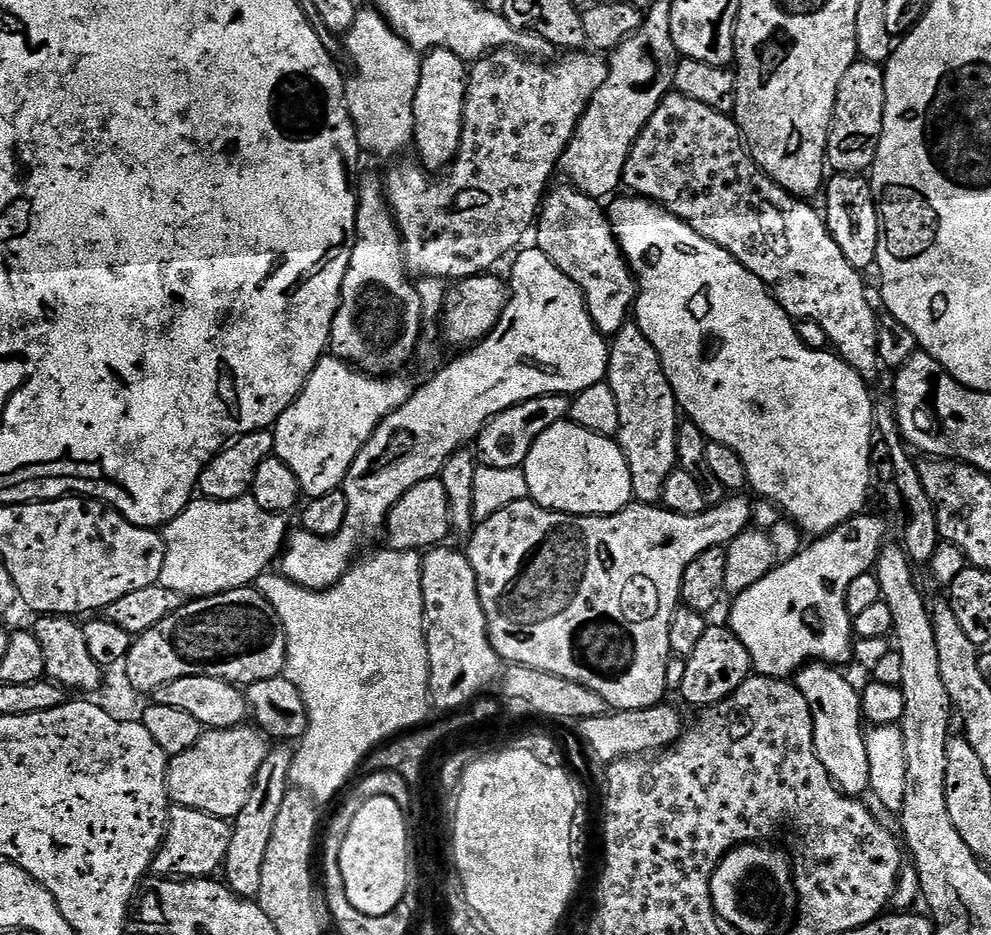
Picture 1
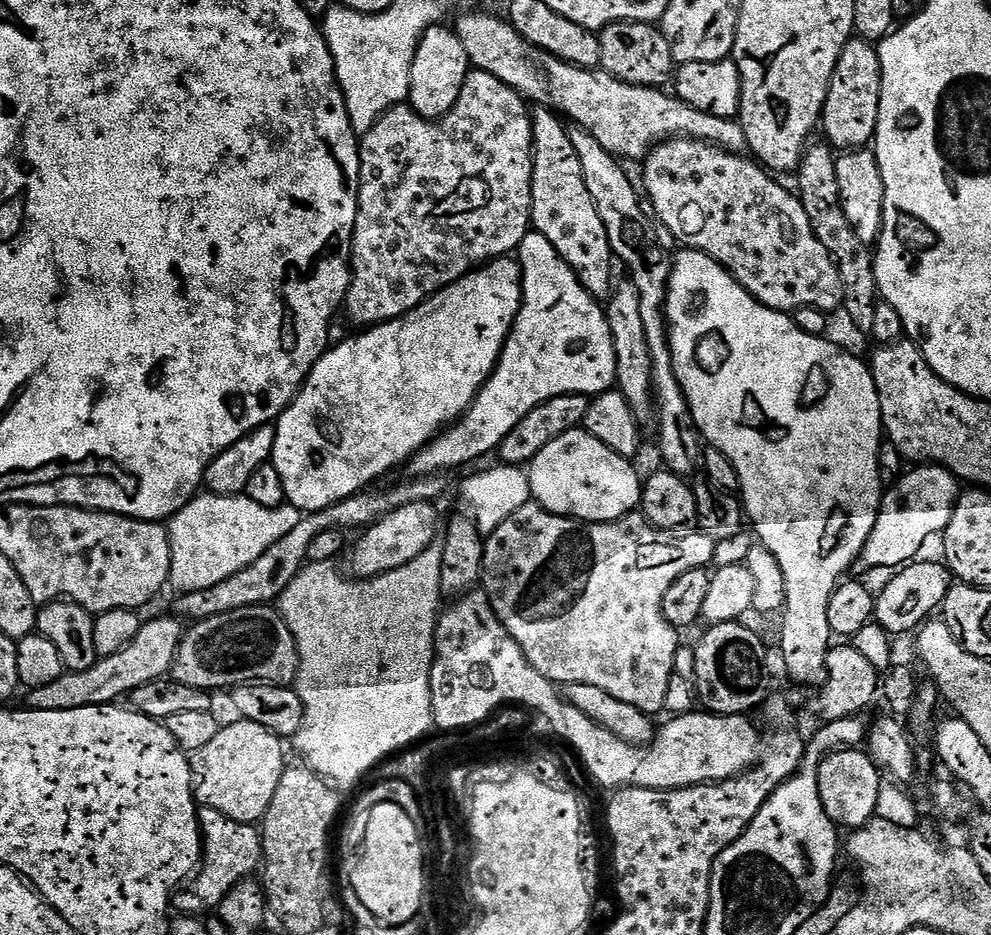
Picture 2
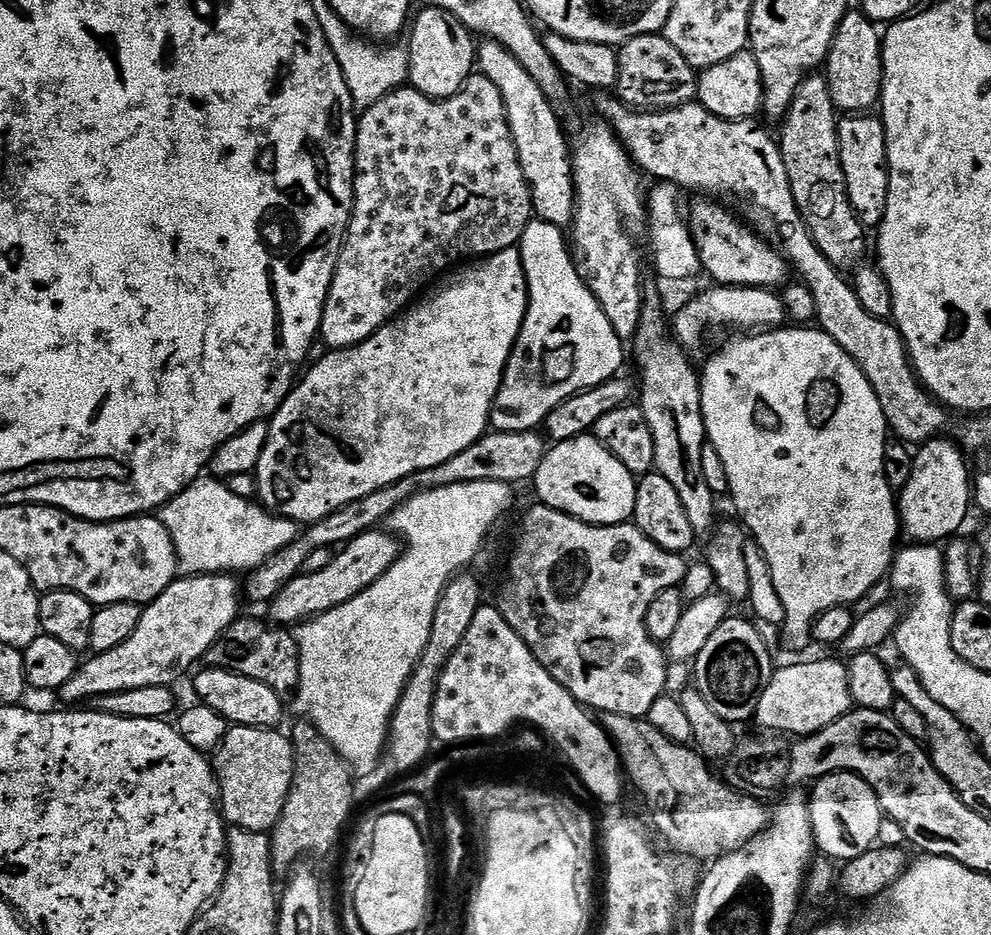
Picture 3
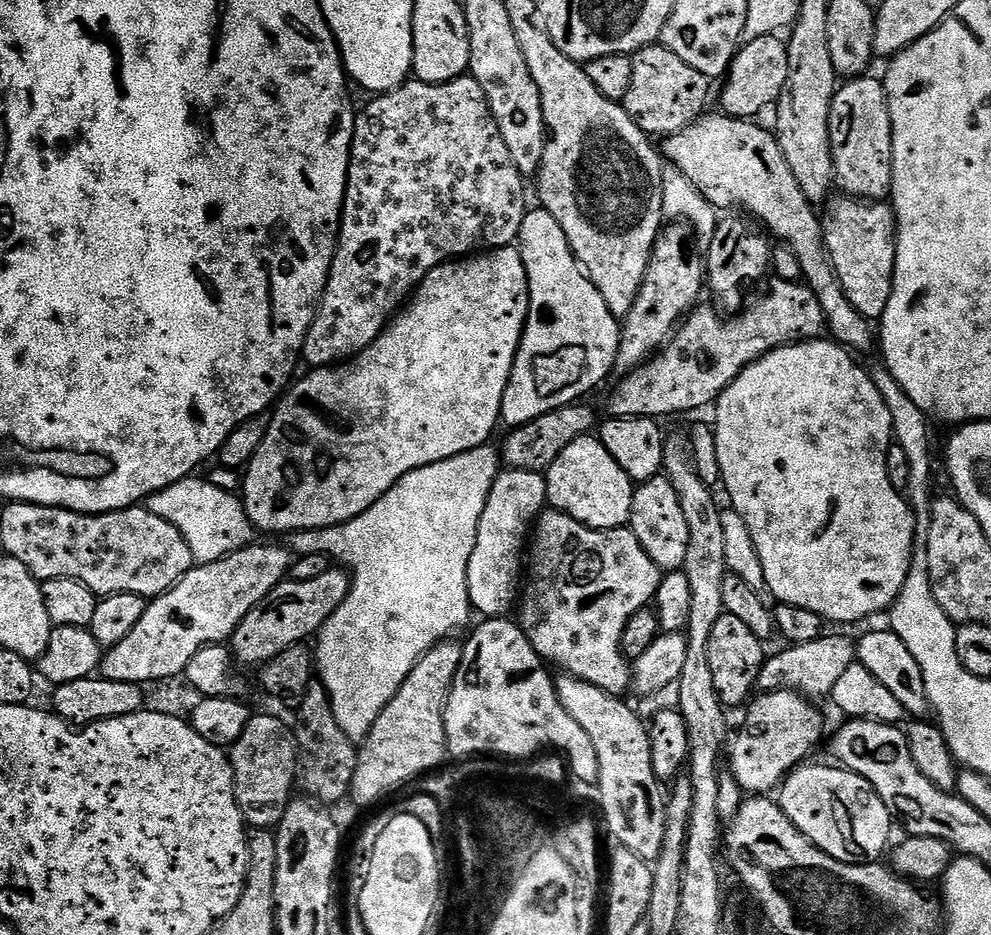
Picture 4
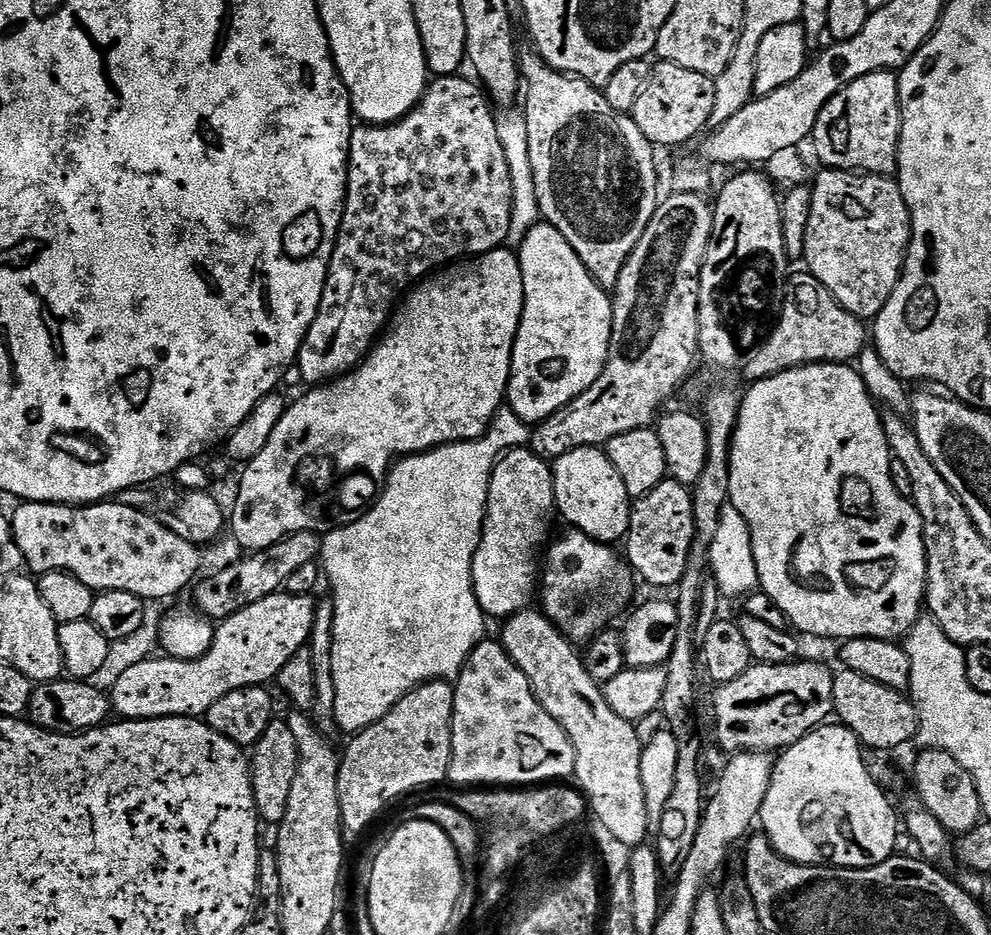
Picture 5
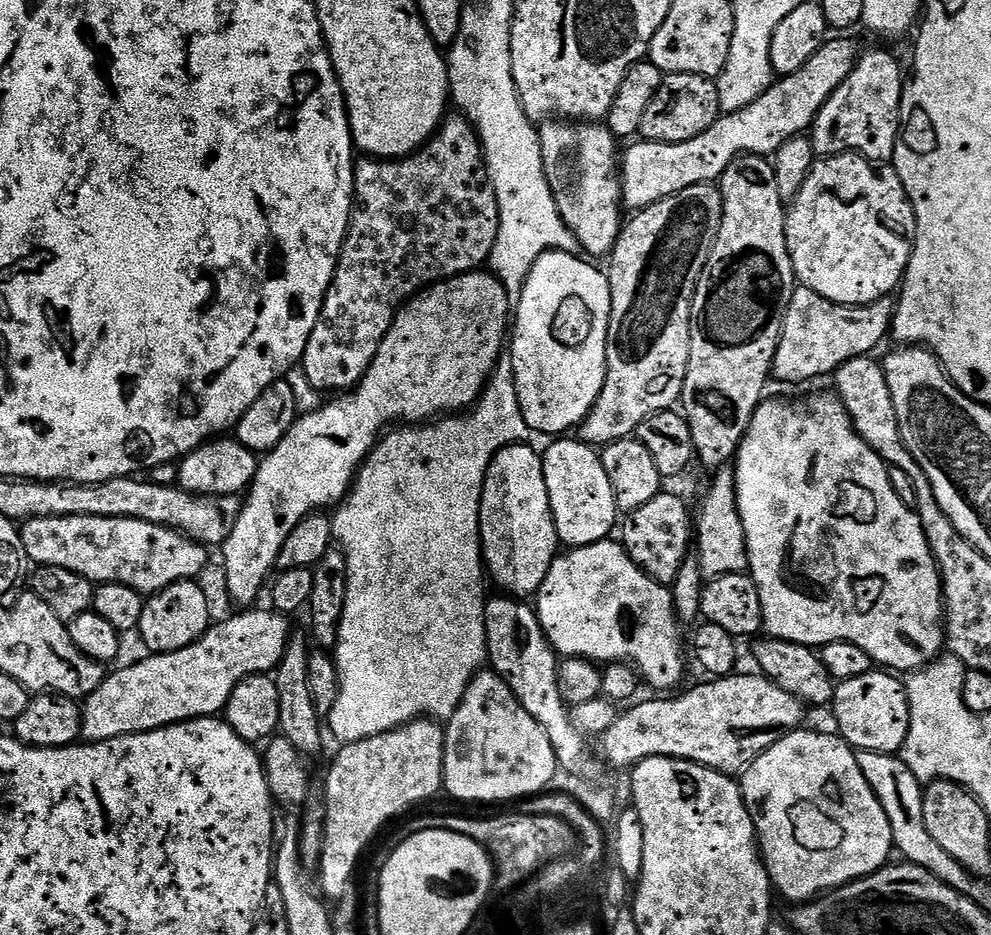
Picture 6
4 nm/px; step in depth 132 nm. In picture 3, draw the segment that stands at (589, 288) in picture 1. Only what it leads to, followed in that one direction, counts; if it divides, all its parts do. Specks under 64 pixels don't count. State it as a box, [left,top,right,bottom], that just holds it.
[478,38,576,230]

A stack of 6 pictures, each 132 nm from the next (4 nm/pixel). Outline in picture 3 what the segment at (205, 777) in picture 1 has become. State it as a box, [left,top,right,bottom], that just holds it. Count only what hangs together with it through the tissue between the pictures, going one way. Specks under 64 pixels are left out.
[214,724,296,833]

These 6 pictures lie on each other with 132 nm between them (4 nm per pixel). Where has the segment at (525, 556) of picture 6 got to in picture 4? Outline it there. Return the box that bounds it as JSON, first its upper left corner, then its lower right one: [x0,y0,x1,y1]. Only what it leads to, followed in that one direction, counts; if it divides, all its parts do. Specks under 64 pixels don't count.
[466,468,548,618]

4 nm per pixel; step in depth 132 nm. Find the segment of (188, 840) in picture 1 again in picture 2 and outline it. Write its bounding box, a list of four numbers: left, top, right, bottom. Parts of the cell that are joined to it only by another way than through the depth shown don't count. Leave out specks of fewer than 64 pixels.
[195,807,264,906]

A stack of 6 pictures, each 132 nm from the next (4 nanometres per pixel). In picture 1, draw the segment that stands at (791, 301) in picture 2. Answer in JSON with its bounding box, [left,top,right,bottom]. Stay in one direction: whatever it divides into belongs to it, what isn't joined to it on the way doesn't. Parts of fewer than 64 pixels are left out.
[623,91,882,382]

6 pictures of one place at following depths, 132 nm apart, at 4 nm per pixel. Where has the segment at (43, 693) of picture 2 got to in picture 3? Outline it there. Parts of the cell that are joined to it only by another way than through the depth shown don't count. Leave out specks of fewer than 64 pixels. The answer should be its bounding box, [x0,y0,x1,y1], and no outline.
[58,574,242,706]

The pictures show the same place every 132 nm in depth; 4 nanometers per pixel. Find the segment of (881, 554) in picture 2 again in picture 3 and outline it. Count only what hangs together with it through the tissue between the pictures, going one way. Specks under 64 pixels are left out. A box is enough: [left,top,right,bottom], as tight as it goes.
[898,438,974,543]

